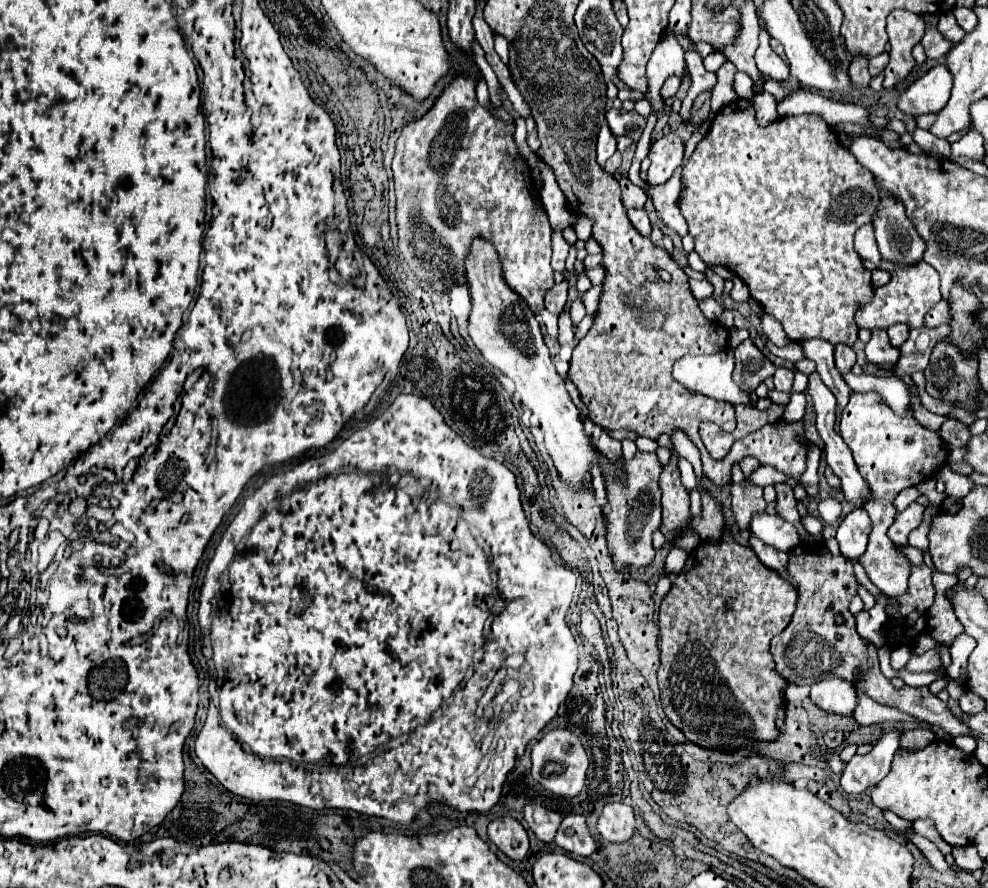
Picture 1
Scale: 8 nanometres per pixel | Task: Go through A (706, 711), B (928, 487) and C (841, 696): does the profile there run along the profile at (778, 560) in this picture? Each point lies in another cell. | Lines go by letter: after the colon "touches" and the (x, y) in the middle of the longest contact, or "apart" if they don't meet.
A: touches (762, 561)
B: apart
C: apart

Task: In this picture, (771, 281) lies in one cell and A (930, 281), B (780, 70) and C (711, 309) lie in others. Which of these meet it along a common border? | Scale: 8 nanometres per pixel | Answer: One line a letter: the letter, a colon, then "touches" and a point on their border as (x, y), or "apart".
A: touches (853, 239)
B: apart
C: apart

